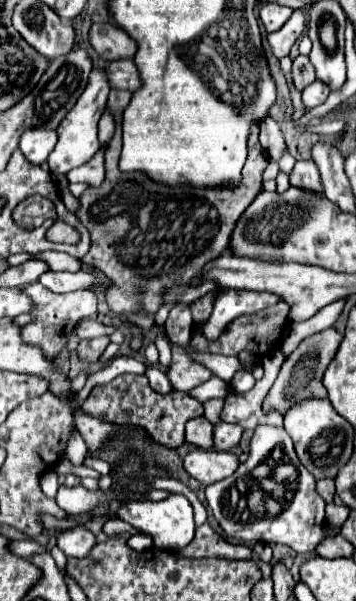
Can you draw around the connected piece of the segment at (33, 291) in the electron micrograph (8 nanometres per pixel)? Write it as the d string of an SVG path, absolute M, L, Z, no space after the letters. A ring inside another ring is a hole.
M41 283L27 285L23 293L31 299L31 321L21 327L21 341L33 347L39 347L43 357L47 359L57 359L57 355L63 351L67 345L69 333L83 321L89 319L97 311L97 297L91 291L75 291L75 293L63 293L57 295L49 289L45 289Z

